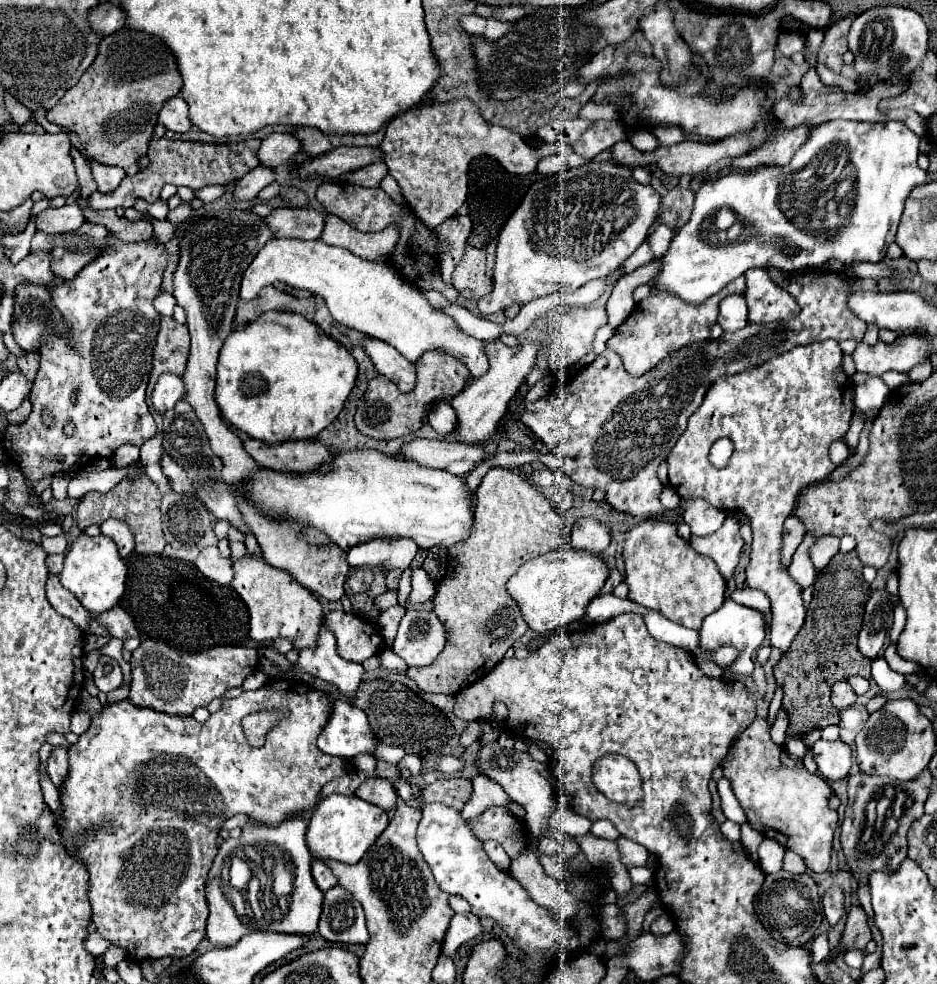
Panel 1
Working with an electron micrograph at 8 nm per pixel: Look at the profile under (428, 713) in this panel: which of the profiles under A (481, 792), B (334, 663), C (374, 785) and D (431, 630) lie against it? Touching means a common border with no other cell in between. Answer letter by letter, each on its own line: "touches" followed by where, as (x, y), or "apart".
A: apart
B: touches (357, 691)
C: apart
D: apart

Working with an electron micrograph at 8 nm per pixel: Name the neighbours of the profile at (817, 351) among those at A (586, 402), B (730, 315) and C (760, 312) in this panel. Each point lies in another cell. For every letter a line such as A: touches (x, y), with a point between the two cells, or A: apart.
A: touches (738, 374)
B: apart
C: apart

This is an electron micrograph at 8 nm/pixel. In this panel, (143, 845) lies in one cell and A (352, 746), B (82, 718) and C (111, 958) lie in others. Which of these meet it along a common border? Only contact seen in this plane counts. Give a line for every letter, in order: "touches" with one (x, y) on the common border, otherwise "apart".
A: touches (321, 731)
B: touches (86, 728)
C: touches (120, 948)

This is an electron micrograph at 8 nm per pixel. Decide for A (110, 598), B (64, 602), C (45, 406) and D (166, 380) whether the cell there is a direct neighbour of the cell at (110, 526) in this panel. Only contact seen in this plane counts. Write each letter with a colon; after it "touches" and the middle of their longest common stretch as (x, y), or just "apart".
A: touches (114, 544)
B: apart
C: apart
D: apart

